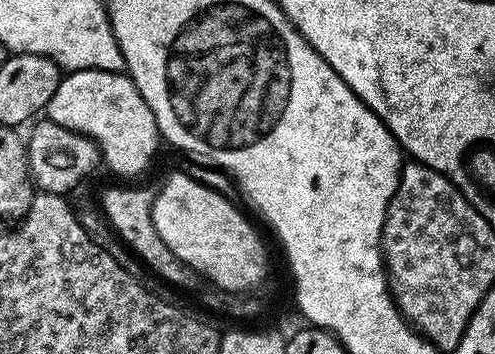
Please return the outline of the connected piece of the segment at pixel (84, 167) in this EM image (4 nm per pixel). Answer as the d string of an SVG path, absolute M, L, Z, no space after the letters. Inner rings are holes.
M47 119L40 120L31 126L32 134L27 134L26 137L28 171L32 184L41 193L71 194L70 191L75 185L82 184L96 168L101 168L100 149L92 142L91 137L85 134L58 127L58 123Z

